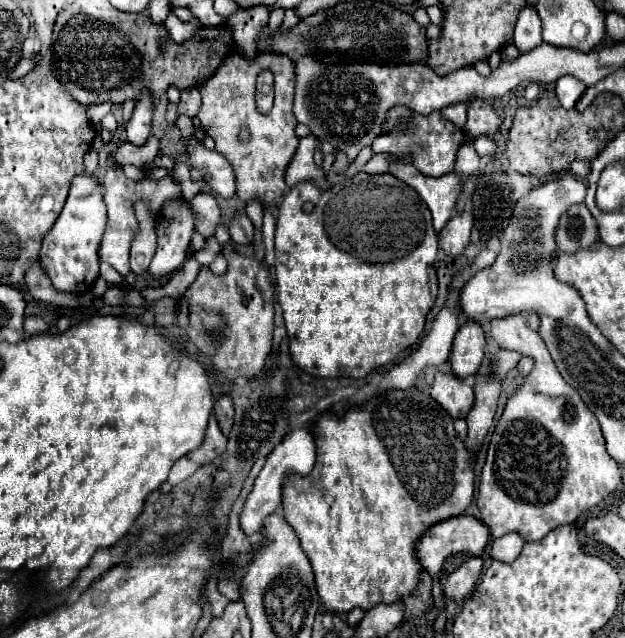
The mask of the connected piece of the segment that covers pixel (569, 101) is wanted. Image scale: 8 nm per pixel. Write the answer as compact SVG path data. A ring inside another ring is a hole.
M566 75L557 80L555 93L560 104L562 104L566 110L570 110L570 108L576 106L576 102L581 98L586 88L587 87L575 77Z

